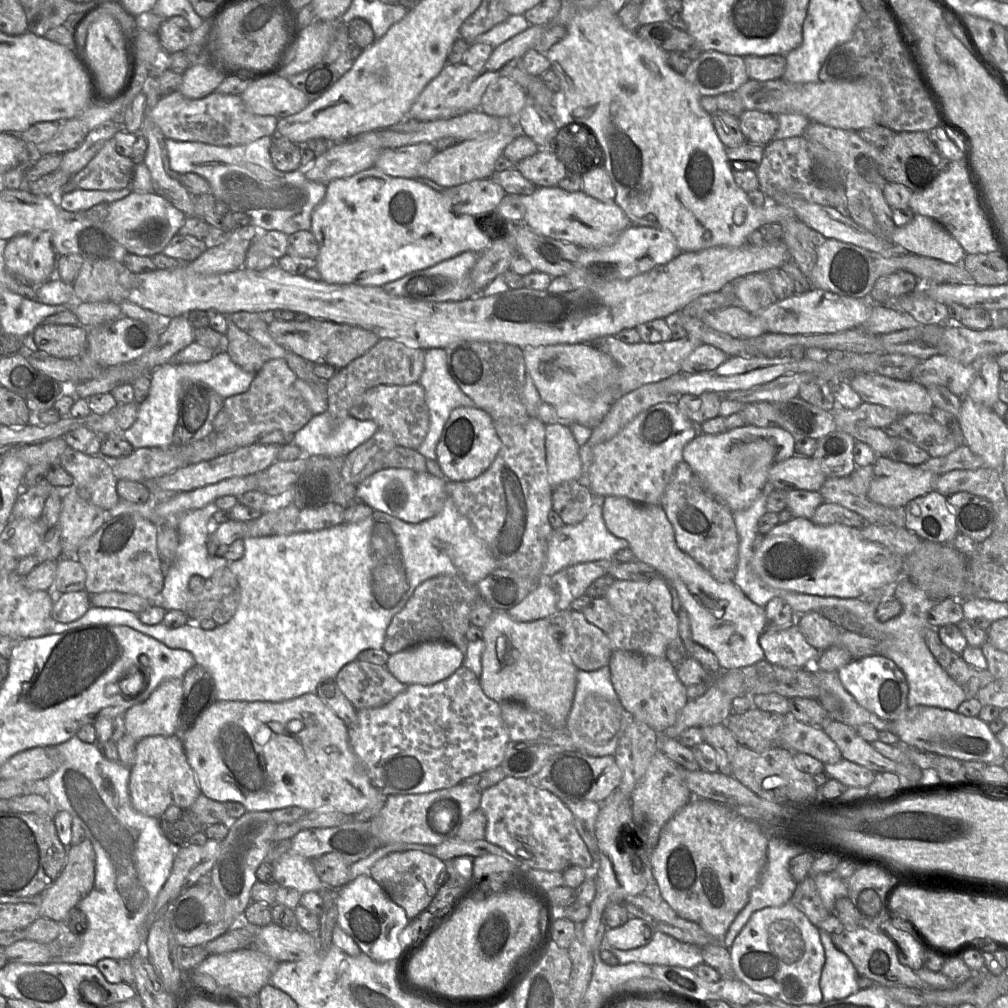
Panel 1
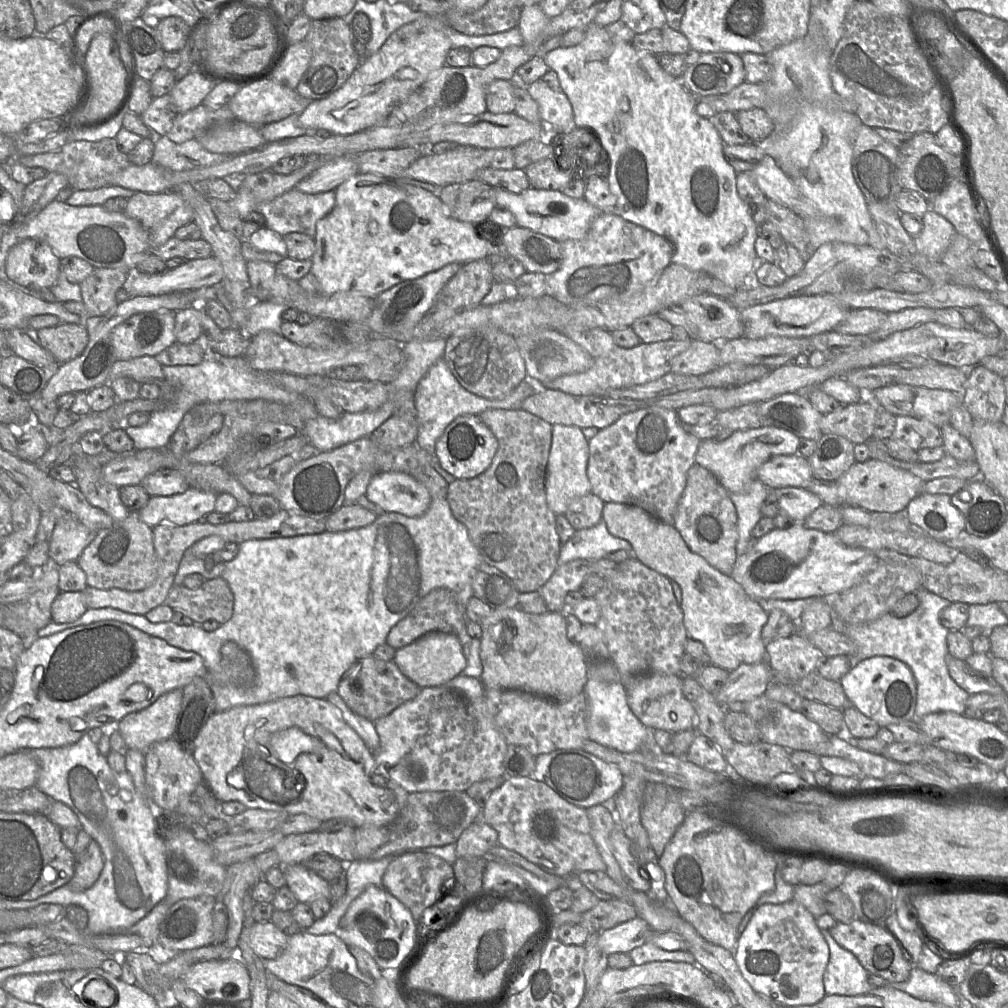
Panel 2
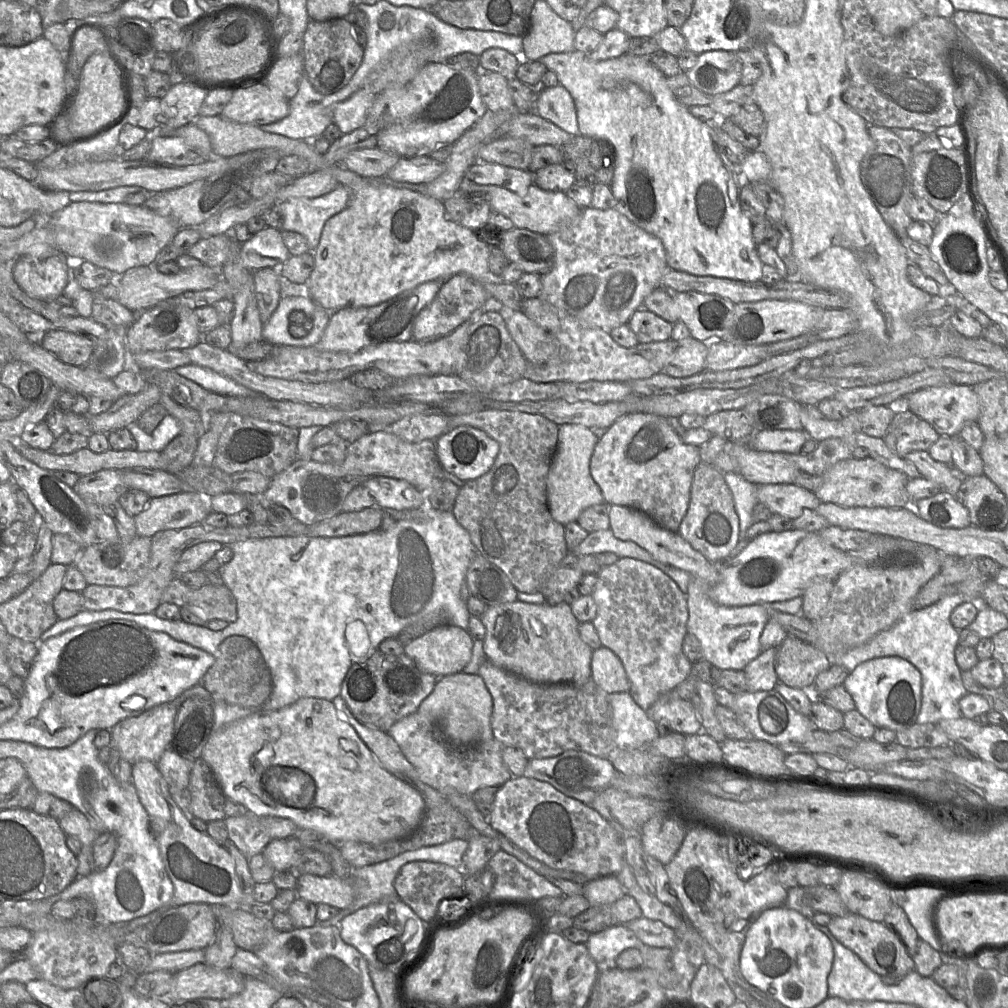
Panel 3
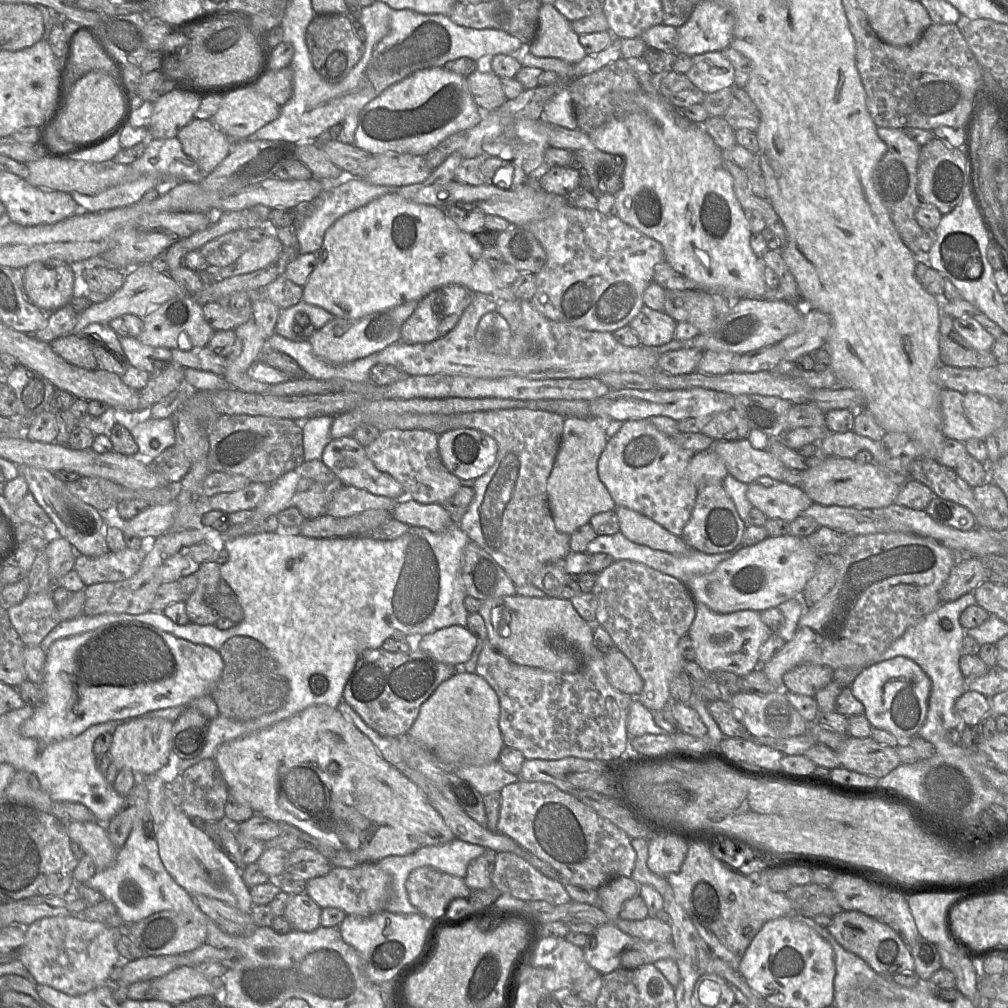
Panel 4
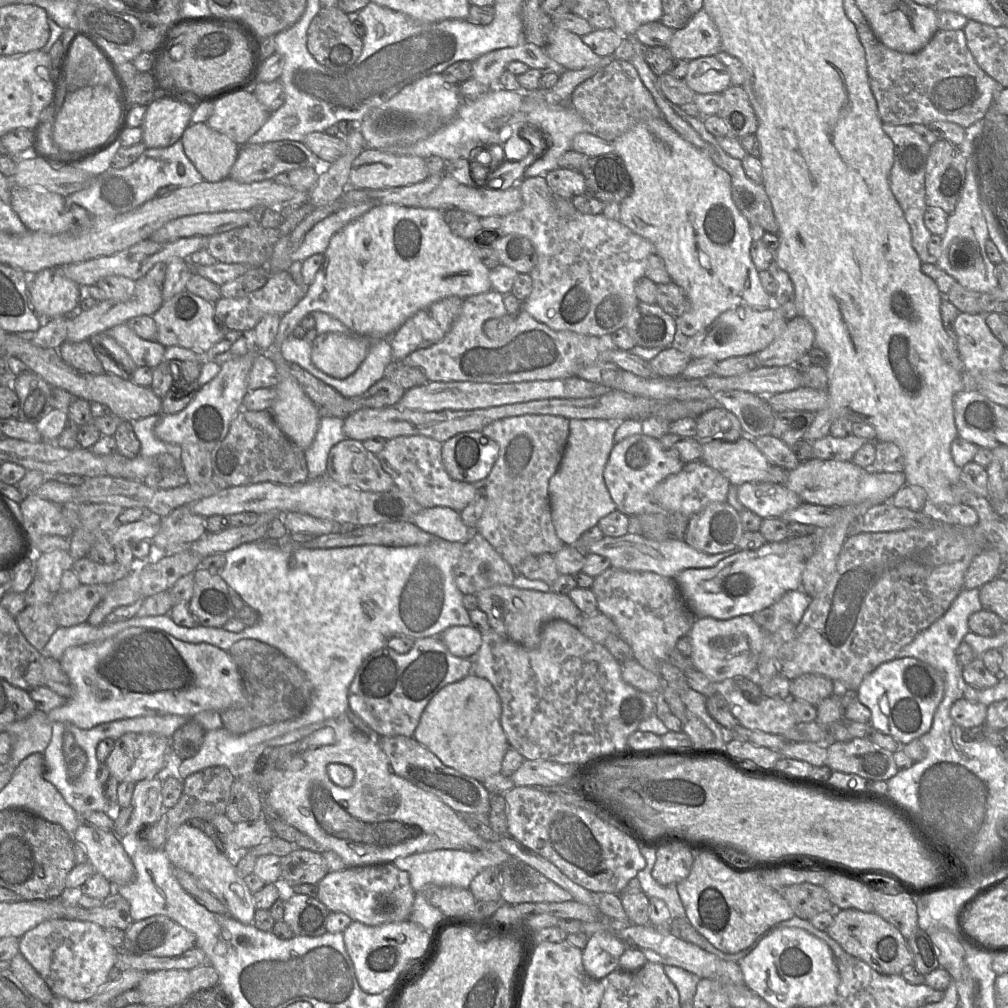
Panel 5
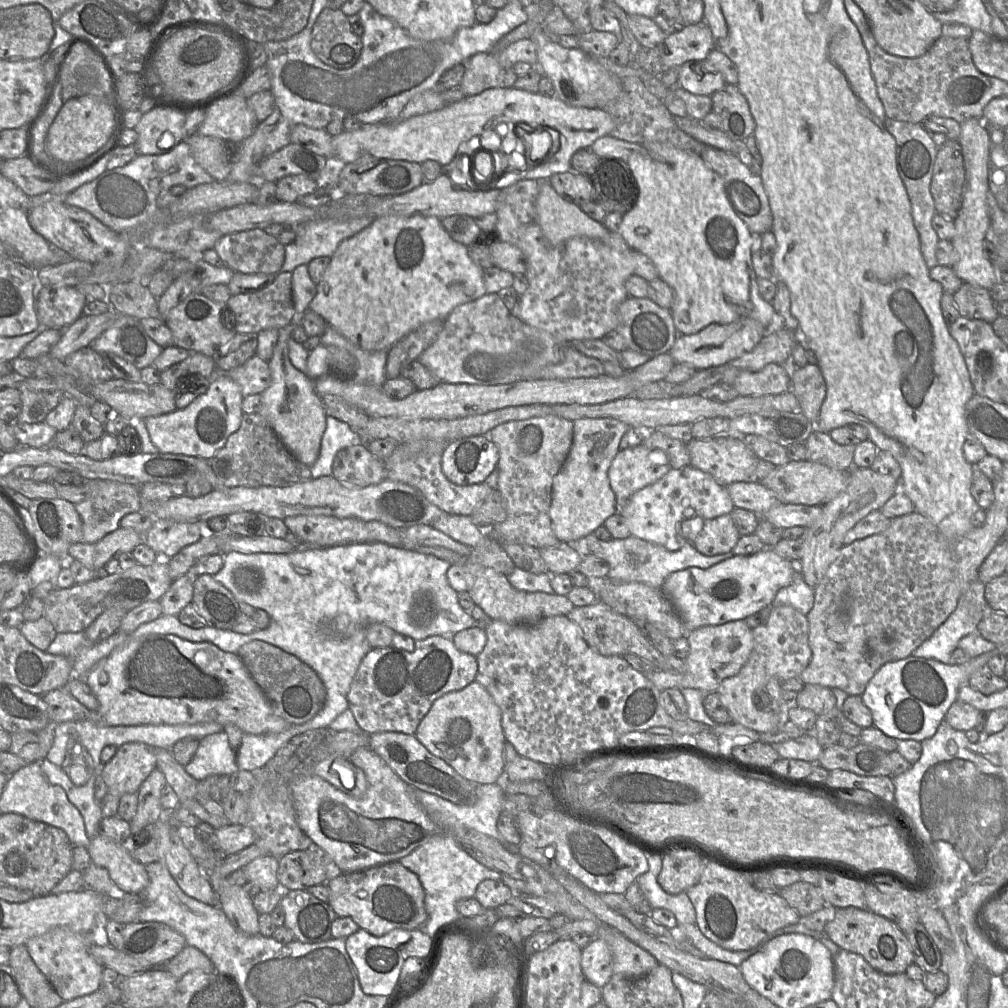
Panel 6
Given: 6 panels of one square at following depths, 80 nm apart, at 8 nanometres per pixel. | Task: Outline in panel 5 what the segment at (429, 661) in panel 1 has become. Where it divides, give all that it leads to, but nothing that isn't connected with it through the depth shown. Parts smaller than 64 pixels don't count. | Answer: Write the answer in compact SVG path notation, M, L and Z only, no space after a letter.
M472 625L452 626L440 635L440 639L452 655L469 659L479 651L482 634Z

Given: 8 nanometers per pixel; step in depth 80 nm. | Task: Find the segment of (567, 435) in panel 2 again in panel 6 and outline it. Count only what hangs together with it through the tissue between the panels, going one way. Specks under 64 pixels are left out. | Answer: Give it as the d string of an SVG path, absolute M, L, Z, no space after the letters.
M583 418L573 422L573 442L568 457L552 482L550 518L555 536L568 543L593 533L617 512L608 469L630 426L614 418Z

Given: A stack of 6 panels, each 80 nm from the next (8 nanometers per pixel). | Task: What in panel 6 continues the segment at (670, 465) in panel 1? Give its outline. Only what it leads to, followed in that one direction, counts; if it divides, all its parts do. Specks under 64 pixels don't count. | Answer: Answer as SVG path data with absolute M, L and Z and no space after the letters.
M643 443L619 450L609 469L610 486L618 507L638 490L655 483L671 470L667 455Z

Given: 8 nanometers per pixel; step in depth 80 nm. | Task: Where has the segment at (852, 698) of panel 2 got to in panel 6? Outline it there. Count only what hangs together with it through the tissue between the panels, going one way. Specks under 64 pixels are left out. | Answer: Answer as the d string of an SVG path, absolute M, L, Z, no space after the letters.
M997 650L974 657L964 664L945 664L936 659L908 656L889 661L870 679L861 695L871 710L873 726L896 740L923 741L937 731L958 692L979 668L987 665Z

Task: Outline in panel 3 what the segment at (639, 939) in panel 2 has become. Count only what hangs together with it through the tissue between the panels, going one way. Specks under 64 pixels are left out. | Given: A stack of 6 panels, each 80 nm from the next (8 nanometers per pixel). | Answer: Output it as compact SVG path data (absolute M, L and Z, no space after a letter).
M616 925L590 934L585 944L592 959L598 965L598 975L602 969L615 967L614 961L623 951L640 948L643 945L626 926Z

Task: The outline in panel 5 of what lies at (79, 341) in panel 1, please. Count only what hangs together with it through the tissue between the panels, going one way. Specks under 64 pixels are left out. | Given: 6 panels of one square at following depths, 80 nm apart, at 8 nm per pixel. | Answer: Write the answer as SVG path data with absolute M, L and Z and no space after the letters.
M89 340L81 342L65 341L58 348L65 363L71 367L91 374L103 374L105 371L98 359L95 347Z

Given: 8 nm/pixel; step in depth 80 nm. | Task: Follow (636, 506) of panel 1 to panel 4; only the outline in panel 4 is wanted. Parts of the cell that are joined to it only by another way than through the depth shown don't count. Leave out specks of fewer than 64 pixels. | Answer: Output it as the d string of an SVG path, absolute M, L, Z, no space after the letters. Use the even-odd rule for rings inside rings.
M617 506L619 532L628 540L664 551L675 556L684 556L692 550L682 539L645 515L629 508ZM695 602L695 618L688 635L695 648L695 662L707 673L727 671L744 677L758 668L759 652L773 631L761 620L760 612L741 610L728 614L713 612L705 604Z

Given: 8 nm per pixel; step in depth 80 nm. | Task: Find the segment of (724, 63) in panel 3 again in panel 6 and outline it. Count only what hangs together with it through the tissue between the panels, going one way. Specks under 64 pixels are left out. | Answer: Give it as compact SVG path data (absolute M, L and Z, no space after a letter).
M705 59L683 64L678 85L692 94L712 96L726 85L726 81L722 73Z

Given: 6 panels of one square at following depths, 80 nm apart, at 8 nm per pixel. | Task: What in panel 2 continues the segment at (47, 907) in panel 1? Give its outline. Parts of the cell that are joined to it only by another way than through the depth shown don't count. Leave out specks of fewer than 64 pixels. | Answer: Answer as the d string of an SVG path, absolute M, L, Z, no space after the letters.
M91 840L86 852L79 858L76 858L75 872L72 879L65 885L72 891L84 891L90 888L99 878L104 867L104 858L99 844Z

